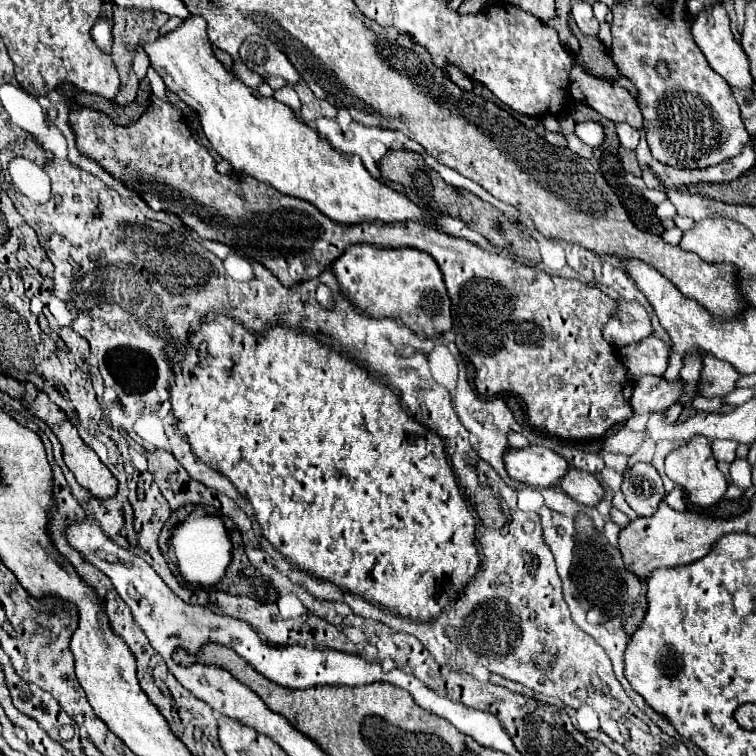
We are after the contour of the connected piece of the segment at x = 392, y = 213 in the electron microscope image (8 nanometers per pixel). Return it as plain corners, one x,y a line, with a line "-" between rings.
188,16
178,30
146,42
142,48
166,88
178,94
198,114
206,138
236,172
266,182
288,196
302,198
340,224
428,220
426,210
372,178
358,156
336,152
328,142
318,138
316,130
300,122
290,106
260,96
254,88
230,74
212,52
202,16

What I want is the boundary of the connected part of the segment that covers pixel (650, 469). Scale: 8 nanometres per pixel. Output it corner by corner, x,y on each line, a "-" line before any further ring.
634,464
632,468
628,468
624,472
624,482
622,482
622,494
628,502
628,506
638,514
638,516
652,516
658,508
658,502
666,496
664,486
662,486
662,478
658,474
658,470
652,464

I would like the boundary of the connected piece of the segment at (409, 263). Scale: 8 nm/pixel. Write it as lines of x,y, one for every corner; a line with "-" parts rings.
350,244
330,266
346,300
372,318
400,318
422,338
438,338
452,328
450,296
434,258
416,248

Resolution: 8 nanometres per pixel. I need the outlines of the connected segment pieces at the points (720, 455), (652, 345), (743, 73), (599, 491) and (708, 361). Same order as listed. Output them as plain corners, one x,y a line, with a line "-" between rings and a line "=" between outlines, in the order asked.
714,440
712,442
716,460
724,460
728,464
736,458
736,448
738,448
738,442
734,442
734,440
=
650,336
638,344
618,348
618,354
622,354
622,362
626,364
628,376
632,380
638,380
638,376
644,374
654,374
654,376
664,374
668,366
670,346
658,340
656,336
=
722,4
706,6
696,16
696,20
692,24
692,36
694,36
696,46
702,50
702,54
706,56
706,60
714,68
714,72
718,72
730,86
734,86
734,88
750,88
754,84
752,76
750,76
750,70
748,70
748,58
742,52
742,46
734,40
734,36
730,32
730,20
728,20
728,14
726,14
=
572,468
570,476
562,480
562,490
570,498
586,506
596,506
604,496
604,486
598,482
598,478
592,472
578,470
578,468
=
704,354
702,368
702,396
728,396
736,390
736,384
742,374
734,370
728,362
718,360
710,354

